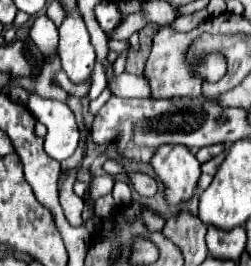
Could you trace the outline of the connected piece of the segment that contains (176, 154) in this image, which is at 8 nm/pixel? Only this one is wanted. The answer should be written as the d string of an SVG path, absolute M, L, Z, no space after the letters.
M160 145L150 159L156 175L166 185L166 199L170 203L188 201L196 191L200 177L200 163L184 145Z

